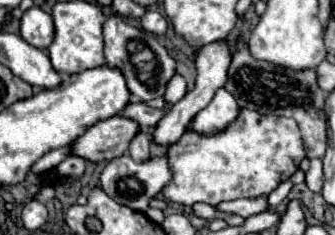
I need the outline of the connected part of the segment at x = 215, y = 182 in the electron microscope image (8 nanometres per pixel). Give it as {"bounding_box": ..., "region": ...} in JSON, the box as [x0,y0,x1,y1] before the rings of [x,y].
{"bounding_box":[163,109,305,205],"region":[[[241,109],[241,115],[213,137],[187,131],[167,149],[167,157],[173,181],[163,189],[165,199],[183,205],[217,205],[219,201],[239,197],[267,197],[299,169],[305,157],[305,145],[293,119]]]}

